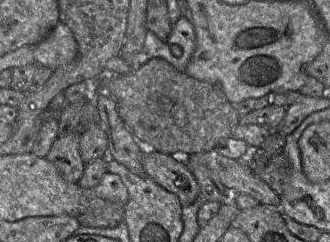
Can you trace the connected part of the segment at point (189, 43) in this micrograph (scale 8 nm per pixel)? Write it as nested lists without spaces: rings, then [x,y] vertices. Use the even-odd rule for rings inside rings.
[[[181,16],[172,25],[165,40],[148,30],[143,48],[131,59],[130,66],[135,70],[152,58],[161,58],[176,70],[184,72],[195,51],[195,43],[196,36],[192,22]]]

